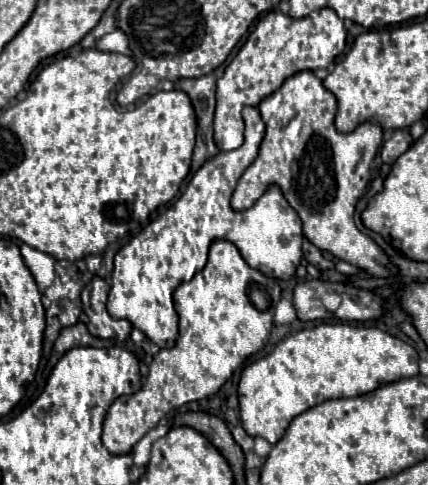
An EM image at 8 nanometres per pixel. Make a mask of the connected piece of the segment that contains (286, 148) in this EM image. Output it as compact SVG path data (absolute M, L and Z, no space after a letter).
M308 70L290 76L280 90L264 98L260 102L260 114L266 124L266 136L260 144L258 158L238 180L230 206L234 210L246 210L270 184L278 184L288 204L300 216L304 236L316 248L364 268L370 276L394 276L396 266L354 224L356 204L370 182L370 164L382 142L382 128L376 122L364 122L352 134L336 132L336 98Z

